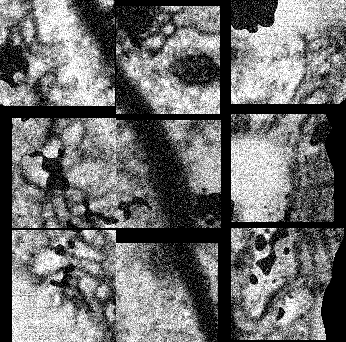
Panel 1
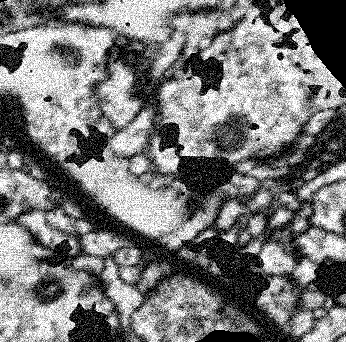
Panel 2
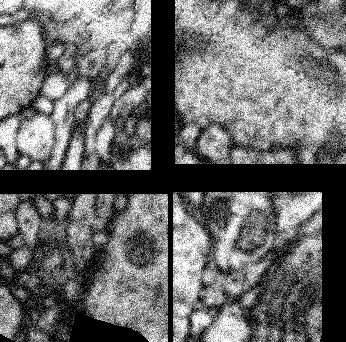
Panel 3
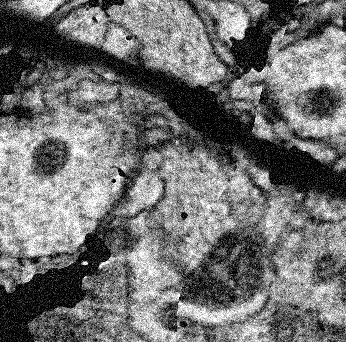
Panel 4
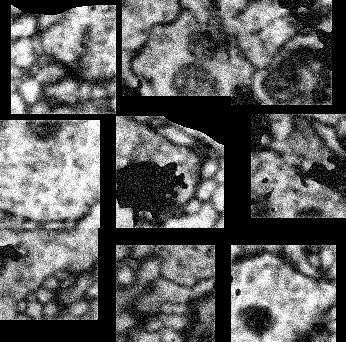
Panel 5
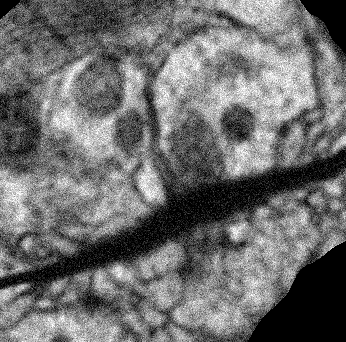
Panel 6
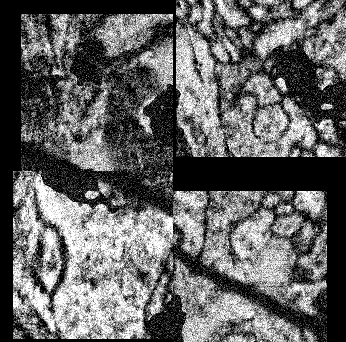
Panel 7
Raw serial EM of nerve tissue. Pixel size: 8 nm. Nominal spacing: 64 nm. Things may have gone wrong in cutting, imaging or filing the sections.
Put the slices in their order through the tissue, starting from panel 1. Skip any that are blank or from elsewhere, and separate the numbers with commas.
1, 2, 3, 4, 5, 6, 7

